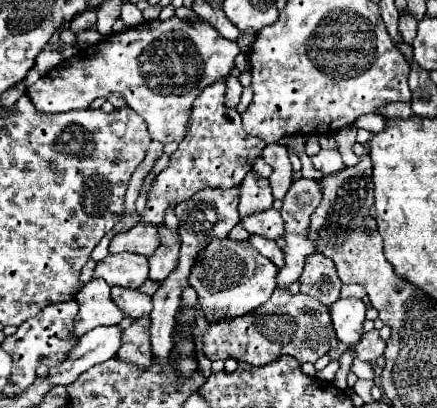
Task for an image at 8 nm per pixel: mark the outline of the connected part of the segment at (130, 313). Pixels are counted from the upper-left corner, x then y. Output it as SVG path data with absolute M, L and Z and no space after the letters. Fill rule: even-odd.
M112 288L112 300L124 312L124 316L132 320L140 320L152 312L152 298L138 290Z

